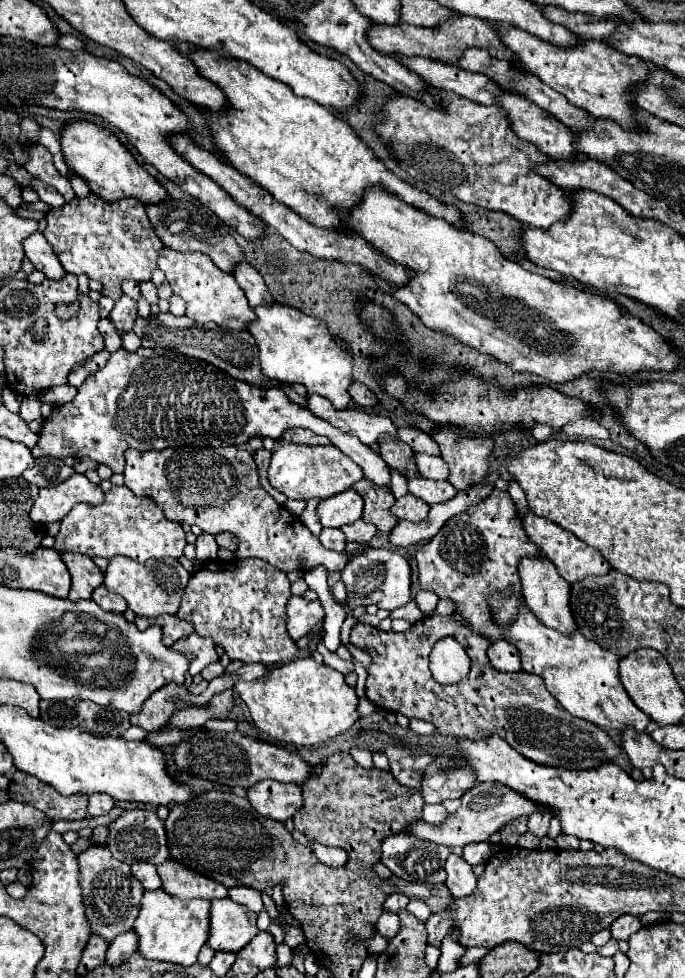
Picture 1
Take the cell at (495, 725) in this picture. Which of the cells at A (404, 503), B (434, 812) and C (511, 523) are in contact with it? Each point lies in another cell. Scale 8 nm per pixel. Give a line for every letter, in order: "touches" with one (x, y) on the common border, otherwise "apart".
A: apart
B: apart
C: touches (471, 627)

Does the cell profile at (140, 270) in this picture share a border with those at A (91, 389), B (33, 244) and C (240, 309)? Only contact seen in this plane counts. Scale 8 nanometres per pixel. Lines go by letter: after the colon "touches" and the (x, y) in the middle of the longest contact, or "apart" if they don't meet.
A: apart
B: touches (54, 252)
C: touches (157, 256)

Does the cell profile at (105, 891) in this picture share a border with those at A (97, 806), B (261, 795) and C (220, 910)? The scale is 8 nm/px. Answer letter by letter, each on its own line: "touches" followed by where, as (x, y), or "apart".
A: apart
B: apart
C: apart

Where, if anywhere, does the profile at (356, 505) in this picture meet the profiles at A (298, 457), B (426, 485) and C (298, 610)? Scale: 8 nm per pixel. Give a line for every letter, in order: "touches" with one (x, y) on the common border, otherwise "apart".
A: touches (337, 494)
B: apart
C: apart

